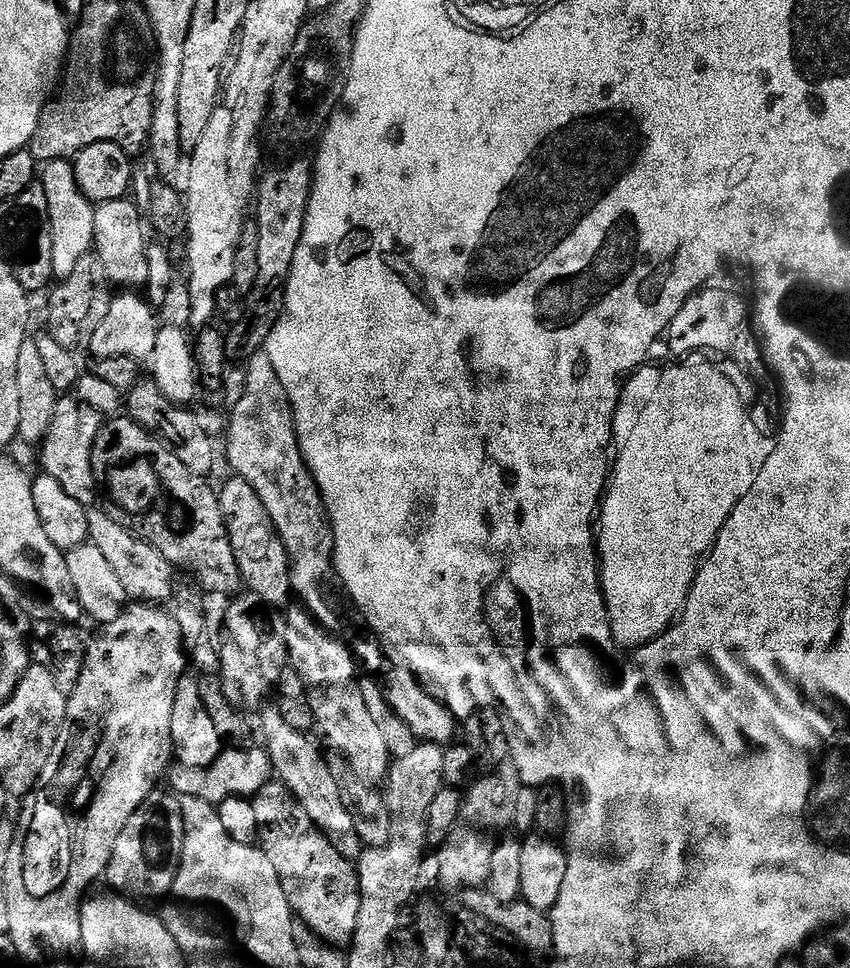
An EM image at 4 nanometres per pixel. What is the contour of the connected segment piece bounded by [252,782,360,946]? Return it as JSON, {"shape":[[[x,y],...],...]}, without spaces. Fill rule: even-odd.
{"shape":[[[279,782],[265,785],[252,800],[254,814],[258,814],[258,844],[270,858],[270,866],[274,866],[274,874],[282,882],[282,890],[290,902],[295,919],[305,924],[315,936],[333,946],[351,945],[355,931],[358,930],[358,914],[360,913],[360,877],[353,861],[342,858],[338,850],[328,841],[328,837],[306,814],[306,810],[290,795],[287,788]]]}

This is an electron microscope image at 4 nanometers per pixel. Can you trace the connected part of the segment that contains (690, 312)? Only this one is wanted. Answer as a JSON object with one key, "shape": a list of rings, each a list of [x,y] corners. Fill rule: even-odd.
{"shape":[[[709,286],[691,296],[678,310],[671,325],[670,347],[672,352],[712,352],[712,357],[717,362],[732,364],[734,367],[747,366],[750,362],[748,356],[752,356],[752,362],[759,365],[762,360],[762,352],[758,347],[757,337],[754,335],[754,320],[750,315],[750,308],[744,305],[744,300],[740,296],[735,296],[732,292],[727,292],[724,288]],[[748,348],[755,348],[748,352]]]}

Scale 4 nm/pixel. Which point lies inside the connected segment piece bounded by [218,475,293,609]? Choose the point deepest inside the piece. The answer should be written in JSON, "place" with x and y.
{"place":[261,561]}

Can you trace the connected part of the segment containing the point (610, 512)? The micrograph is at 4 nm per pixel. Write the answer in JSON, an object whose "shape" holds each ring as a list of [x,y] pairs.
{"shape":[[[716,364],[692,365],[676,368],[676,372],[642,372],[642,375],[624,392],[624,404],[620,404],[620,420],[616,420],[616,440],[620,440],[620,457],[616,459],[618,467],[614,469],[611,481],[611,493],[608,501],[598,509],[598,563],[600,566],[600,586],[604,589],[604,601],[608,607],[608,621],[612,627],[612,638],[617,649],[635,650],[644,647],[652,640],[664,635],[684,610],[692,584],[700,565],[716,545],[722,526],[734,514],[734,506],[751,490],[764,465],[764,456],[759,448],[758,437],[750,434],[746,426],[744,410],[740,406],[740,394],[736,393],[736,384],[724,373],[723,367]]]}

